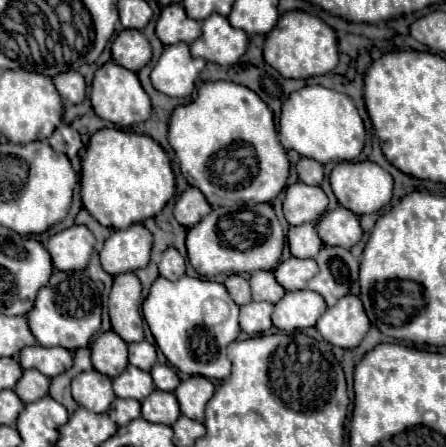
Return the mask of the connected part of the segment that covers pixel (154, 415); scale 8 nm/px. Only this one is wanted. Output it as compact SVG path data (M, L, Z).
M154 390L144 402L142 402L142 418L152 424L168 424L172 426L180 416L178 400L172 392Z

